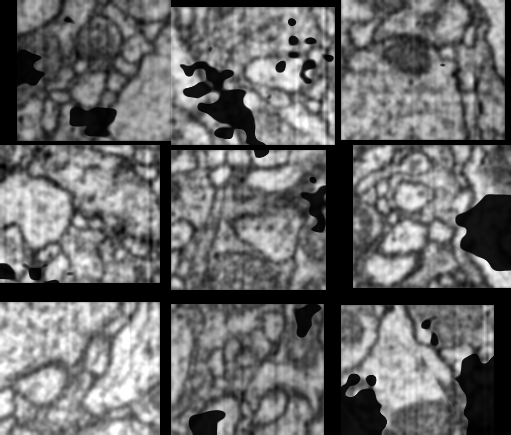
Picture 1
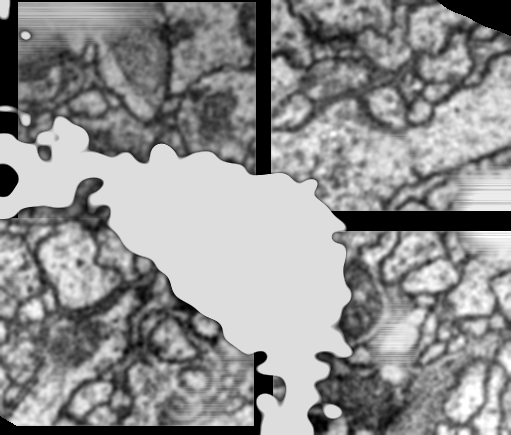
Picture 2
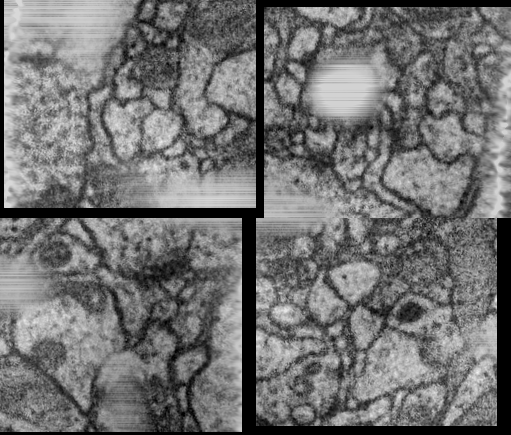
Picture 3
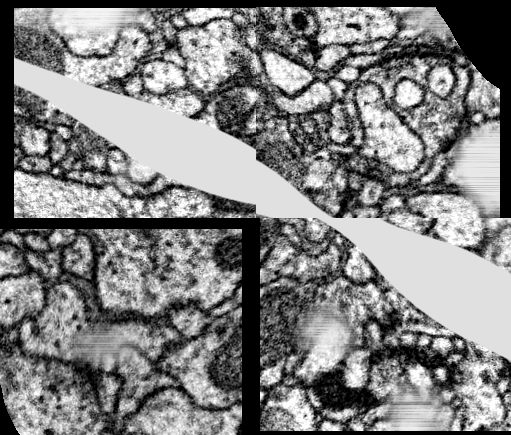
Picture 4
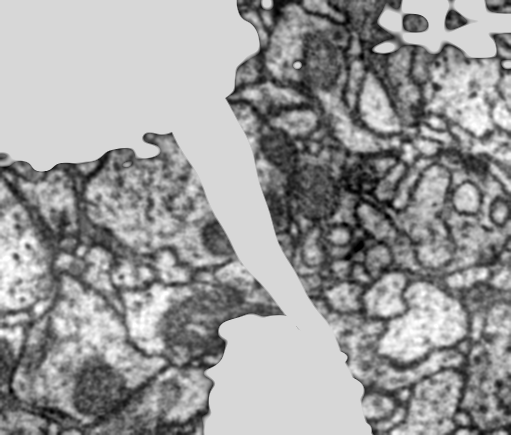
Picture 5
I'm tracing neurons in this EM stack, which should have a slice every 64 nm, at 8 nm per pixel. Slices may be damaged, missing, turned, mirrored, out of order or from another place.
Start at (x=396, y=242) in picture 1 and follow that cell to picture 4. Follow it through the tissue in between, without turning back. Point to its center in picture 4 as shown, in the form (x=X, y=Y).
(x=317, y=98)

